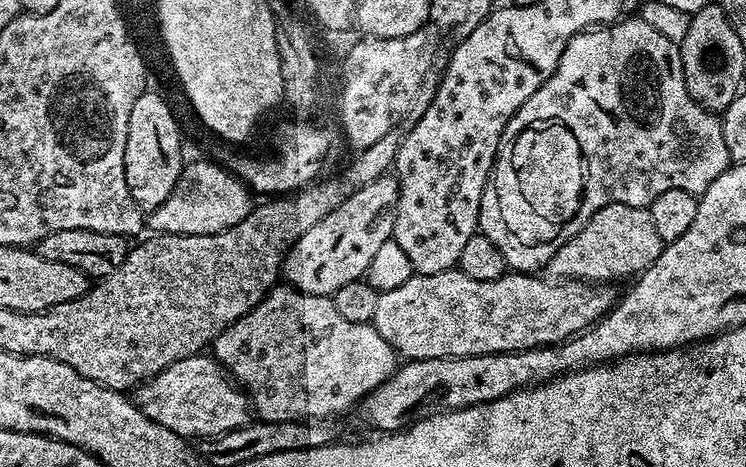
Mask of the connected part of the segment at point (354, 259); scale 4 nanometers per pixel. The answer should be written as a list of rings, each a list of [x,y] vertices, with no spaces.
[[[392,174],[362,186],[362,190],[358,190],[353,196],[346,198],[346,202],[342,202],[342,206],[338,206],[338,210],[326,214],[326,218],[322,218],[322,222],[317,222],[312,229],[306,230],[306,234],[302,234],[302,238],[298,238],[298,242],[294,242],[294,246],[284,257],[283,279],[299,292],[315,296],[331,296],[340,287],[346,286],[346,282],[361,279],[367,273],[374,253],[382,247],[382,242],[392,239],[399,197],[400,181]]]

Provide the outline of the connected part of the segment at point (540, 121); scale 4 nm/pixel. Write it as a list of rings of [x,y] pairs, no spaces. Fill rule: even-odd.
[[[621,18],[614,24],[593,26],[572,36],[566,50],[562,50],[562,58],[558,58],[554,74],[550,74],[550,78],[546,78],[546,82],[542,82],[538,90],[534,90],[534,94],[530,94],[530,98],[522,102],[502,134],[496,160],[492,163],[492,175],[488,177],[488,185],[482,194],[479,231],[486,238],[490,238],[490,242],[494,242],[498,250],[502,250],[509,269],[529,274],[543,269],[550,262],[550,258],[554,258],[556,251],[566,242],[570,242],[570,238],[574,238],[574,234],[578,234],[578,230],[582,230],[582,226],[586,226],[586,222],[590,222],[590,218],[598,214],[602,206],[625,204],[647,208],[654,202],[654,198],[658,198],[658,194],[663,194],[666,190],[686,190],[702,194],[710,186],[710,182],[714,182],[714,178],[721,176],[730,167],[726,138],[722,138],[721,117],[701,106],[688,93],[677,41],[658,34],[658,30],[654,30],[654,26],[650,26],[645,20],[628,19]]]

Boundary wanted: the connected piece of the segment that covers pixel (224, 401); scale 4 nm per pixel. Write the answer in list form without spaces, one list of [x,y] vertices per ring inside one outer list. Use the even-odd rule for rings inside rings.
[[[208,354],[184,356],[158,375],[151,376],[135,389],[134,403],[146,418],[185,438],[221,436],[250,420],[248,393],[229,379],[224,367]]]

